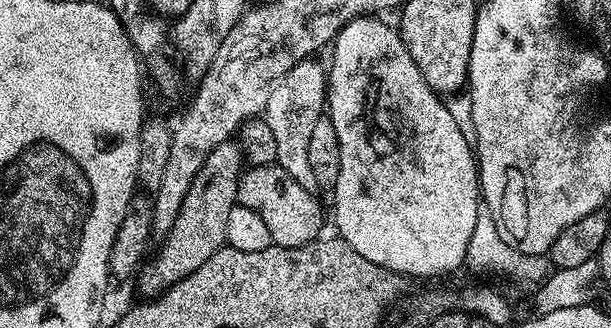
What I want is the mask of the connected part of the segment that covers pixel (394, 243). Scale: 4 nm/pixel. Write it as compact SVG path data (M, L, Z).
M358 16L353 22L346 24L343 29L335 36L333 43L330 45L331 52L331 68L326 69L327 74L327 102L325 105L326 115L330 116L333 122L333 130L337 130L337 146L341 150L341 170L337 174L337 182L333 189L335 195L335 228L338 239L349 242L349 246L353 246L353 250L357 250L357 254L361 254L361 258L369 258L369 262L377 262L377 266L387 268L391 272L398 272L404 278L410 276L443 276L446 272L451 272L454 268L464 267L467 259L467 247L469 246L469 238L473 238L473 226L477 226L477 214L481 211L481 193L479 190L479 166L477 163L476 153L473 151L472 141L465 138L465 134L461 134L461 130L457 126L457 122L453 122L453 114L449 114L446 103L441 99L440 93L433 91L429 86L429 82L425 82L425 78L421 78L421 70L417 70L417 62L413 62L413 58L409 58L409 50L405 50L405 42L400 38L398 31L394 27L391 28L386 24L386 19L376 18L375 16Z

